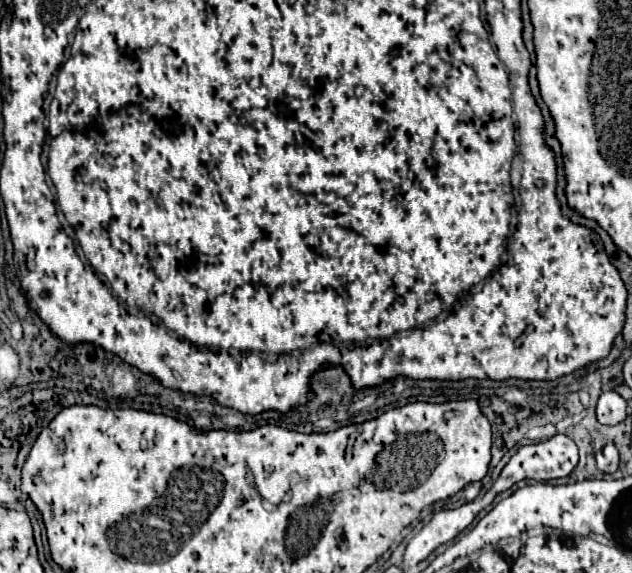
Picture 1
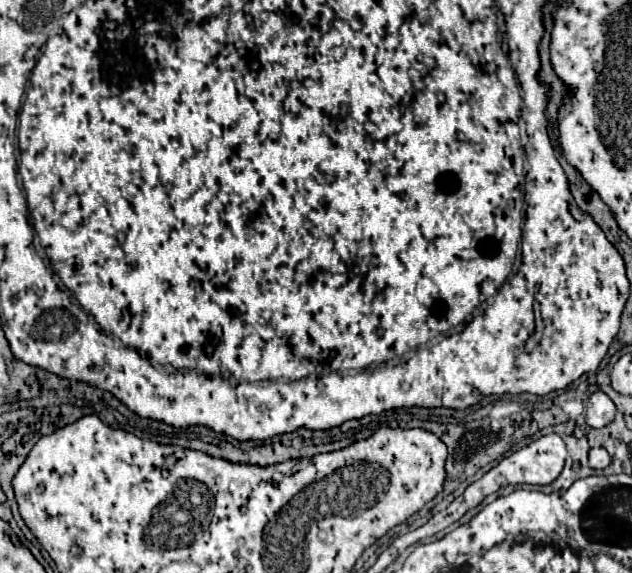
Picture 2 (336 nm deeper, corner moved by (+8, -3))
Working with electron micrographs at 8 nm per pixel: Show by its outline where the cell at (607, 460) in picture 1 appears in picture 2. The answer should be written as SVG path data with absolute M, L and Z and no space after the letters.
M595 447L589 451L589 467L591 469L605 469L605 467L609 467L609 463L611 463L611 457L603 447Z

